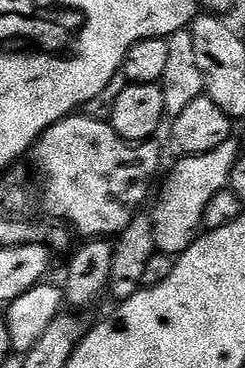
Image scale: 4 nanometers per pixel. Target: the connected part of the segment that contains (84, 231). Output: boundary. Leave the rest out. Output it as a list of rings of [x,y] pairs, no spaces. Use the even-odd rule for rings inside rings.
[[[74,112],[69,117],[59,120],[51,128],[47,128],[41,134],[40,138],[33,143],[31,151],[31,159],[33,158],[33,166],[37,169],[37,174],[41,177],[41,206],[45,209],[45,214],[49,218],[54,218],[54,223],[64,224],[74,235],[82,234],[80,237],[85,240],[94,238],[112,239],[114,236],[121,234],[123,228],[127,228],[127,224],[136,217],[142,209],[141,206],[149,198],[149,189],[153,186],[153,177],[157,174],[157,169],[161,166],[161,150],[157,147],[156,141],[147,142],[128,142],[123,140],[123,136],[119,136],[119,132],[115,132],[115,128],[110,126],[108,121],[97,118],[88,118],[85,112]]]

